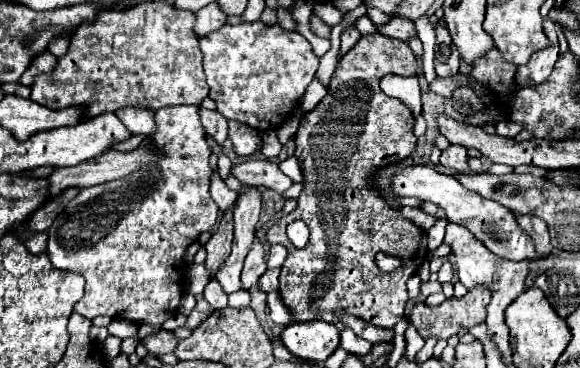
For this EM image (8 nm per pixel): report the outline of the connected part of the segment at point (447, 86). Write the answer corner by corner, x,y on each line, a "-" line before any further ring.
458,74
456,78
440,78
440,76
436,76
434,82
432,82
432,86
430,86
430,90
436,92
436,94
442,94
446,98
450,98
452,92
454,92
454,88
458,88
458,86
468,86
468,80
466,80
464,74

